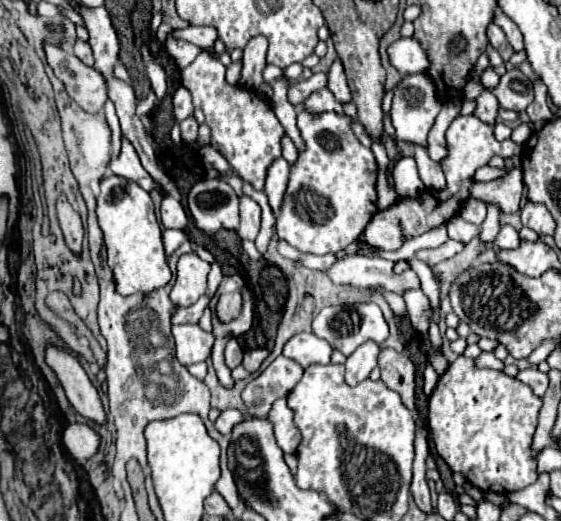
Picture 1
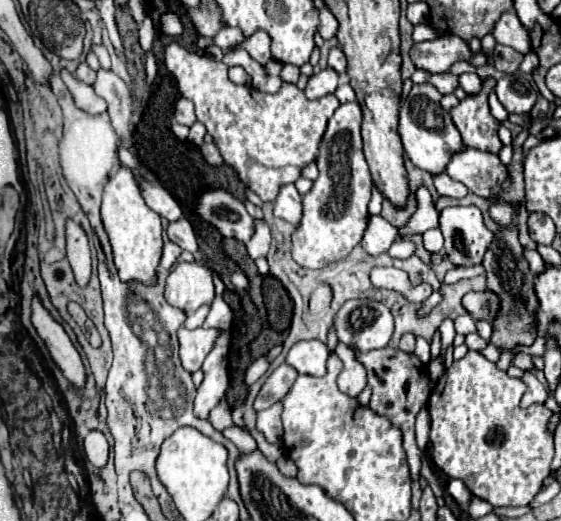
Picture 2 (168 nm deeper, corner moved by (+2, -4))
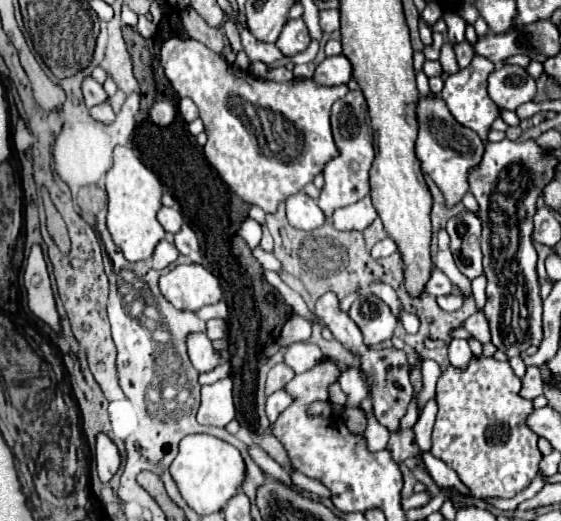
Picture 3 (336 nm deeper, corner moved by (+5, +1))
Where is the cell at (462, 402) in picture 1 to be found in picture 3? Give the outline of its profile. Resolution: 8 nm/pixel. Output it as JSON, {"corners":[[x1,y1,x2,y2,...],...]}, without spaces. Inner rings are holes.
{"corners":[[473,356,467,368,449,366,441,372,437,380,437,420,433,426,433,446,435,458,443,460,453,468,461,482,471,490,475,498,513,498,525,490,539,472,539,462,543,454,537,448,537,434,527,426,527,416,535,410,531,400,519,396,521,378,517,378,509,362,499,362,487,356]]}

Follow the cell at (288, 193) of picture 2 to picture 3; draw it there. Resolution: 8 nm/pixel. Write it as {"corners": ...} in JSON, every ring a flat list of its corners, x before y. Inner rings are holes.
{"corners":[[305,192,291,194,285,200,285,210,287,210,287,220,291,226,301,228,301,230,315,230,325,224,325,216,315,204,313,198,309,198]]}

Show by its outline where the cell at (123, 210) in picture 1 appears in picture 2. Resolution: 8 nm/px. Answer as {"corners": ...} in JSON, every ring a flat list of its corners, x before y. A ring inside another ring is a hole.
{"corners":[[118,167,116,175,112,175,104,187,102,221,114,249,114,263,118,267,120,279,152,283,162,255,162,223,160,215,144,203,138,181,128,167]]}

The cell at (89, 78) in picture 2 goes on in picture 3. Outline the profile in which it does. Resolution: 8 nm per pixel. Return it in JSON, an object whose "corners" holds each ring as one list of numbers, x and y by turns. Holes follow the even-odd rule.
{"corners":[[87,76,87,78,81,82,81,92,83,92,83,98,85,98,85,104,87,104,87,106,105,102,105,98,107,98,103,84,99,84,93,76]]}

